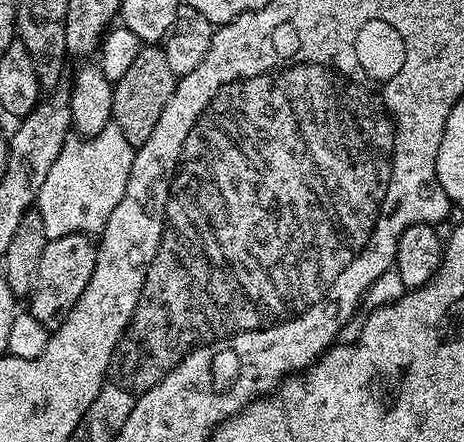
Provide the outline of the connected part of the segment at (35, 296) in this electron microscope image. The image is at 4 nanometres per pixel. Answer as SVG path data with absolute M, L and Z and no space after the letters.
M67 234L46 243L31 288L30 313L47 328L60 326L74 304L78 304L78 296L86 292L86 284L90 284L90 276L94 276L97 249L97 243L86 234Z

